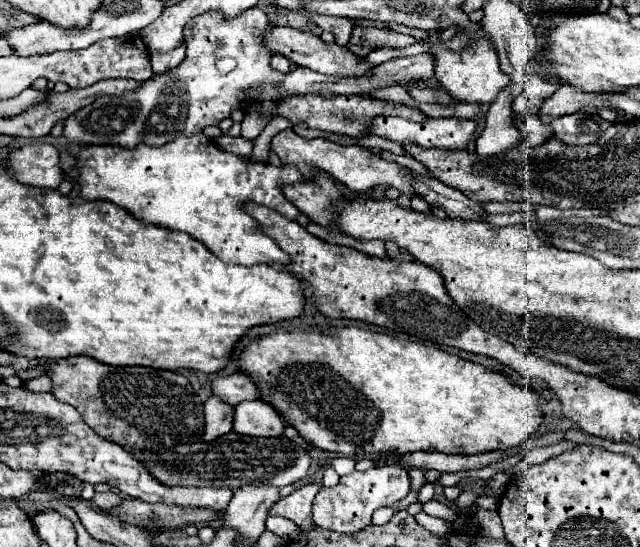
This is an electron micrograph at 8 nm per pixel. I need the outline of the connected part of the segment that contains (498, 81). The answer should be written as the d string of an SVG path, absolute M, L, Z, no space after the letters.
M434 29L434 31L430 31L430 37L424 41L424 43L428 43L428 51L434 57L434 75L436 75L436 81L440 83L440 87L444 87L456 101L492 103L496 99L498 91L510 83L510 79L498 67L498 55L496 55L496 49L492 47L492 43L488 39L478 39L476 43L472 39L464 41L464 33L456 33L452 39L440 41L440 33L442 33L440 29Z

